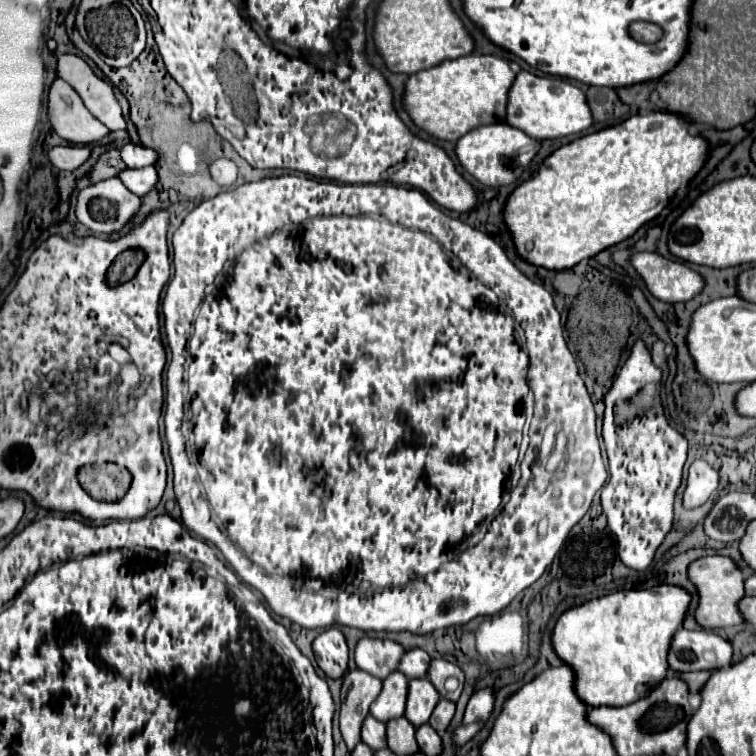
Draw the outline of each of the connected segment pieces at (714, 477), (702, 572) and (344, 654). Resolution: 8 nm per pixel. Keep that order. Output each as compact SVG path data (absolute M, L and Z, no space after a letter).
M696 460L690 466L686 490L682 494L682 506L686 510L702 506L708 500L708 496L714 494L716 488L718 488L718 472L712 466L708 466L706 462Z
M726 556L696 558L688 566L688 578L698 592L698 608L694 612L694 620L702 628L714 630L714 628L728 628L744 622L744 618L738 614L738 608L736 608L738 600L744 596L744 576L730 558Z
M328 628L322 634L316 636L314 644L314 658L318 666L326 672L330 678L340 678L348 668L348 646L344 640L344 634L338 628Z

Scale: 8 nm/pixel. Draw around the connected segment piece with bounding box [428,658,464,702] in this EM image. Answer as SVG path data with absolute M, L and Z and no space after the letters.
M440 658L430 662L430 668L428 668L428 680L434 684L434 688L440 692L440 696L444 696L444 698L456 702L456 700L460 698L462 688L454 690L454 692L446 692L446 688L444 688L444 680L446 680L448 676L456 676L456 678L460 680L460 684L464 684L464 672L462 672L456 664L446 662L446 660L440 660Z

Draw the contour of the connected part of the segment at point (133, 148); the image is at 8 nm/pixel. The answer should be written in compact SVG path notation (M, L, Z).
M124 144L120 148L120 158L128 168L142 168L142 166L152 166L158 158L158 154L152 148L138 146L138 144Z

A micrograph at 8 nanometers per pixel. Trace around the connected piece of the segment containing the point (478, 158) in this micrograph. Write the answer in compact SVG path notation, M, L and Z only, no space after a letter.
M498 122L498 124L488 124L488 126L478 126L472 132L464 134L456 146L456 158L462 164L462 168L474 176L478 182L486 186L504 186L504 184L518 184L524 168L532 162L536 152L540 150L540 142L528 138L524 132Z

